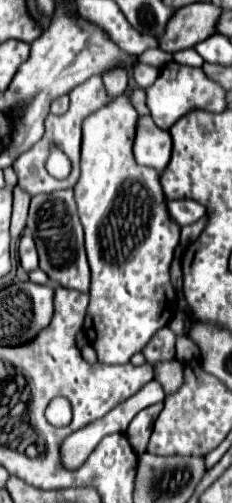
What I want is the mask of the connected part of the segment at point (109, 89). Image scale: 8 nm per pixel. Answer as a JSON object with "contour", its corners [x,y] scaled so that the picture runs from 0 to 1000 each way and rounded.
{"contour":[[[474,139],[440,151],[440,159],[457,171],[457,187],[474,187],[474,195],[500,195],[509,187],[526,187],[552,175],[543,139]]]}

